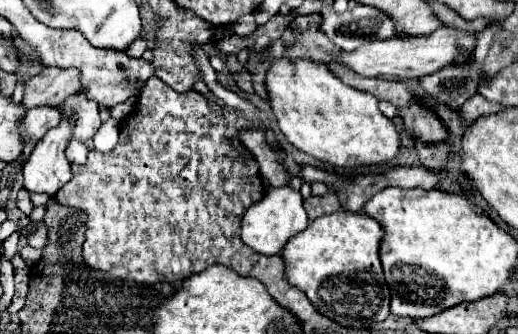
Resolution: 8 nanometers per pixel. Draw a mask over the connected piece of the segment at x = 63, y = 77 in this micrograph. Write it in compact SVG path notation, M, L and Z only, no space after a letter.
M44 70L26 82L22 108L36 106L58 108L68 96L80 90L80 74L76 70Z

